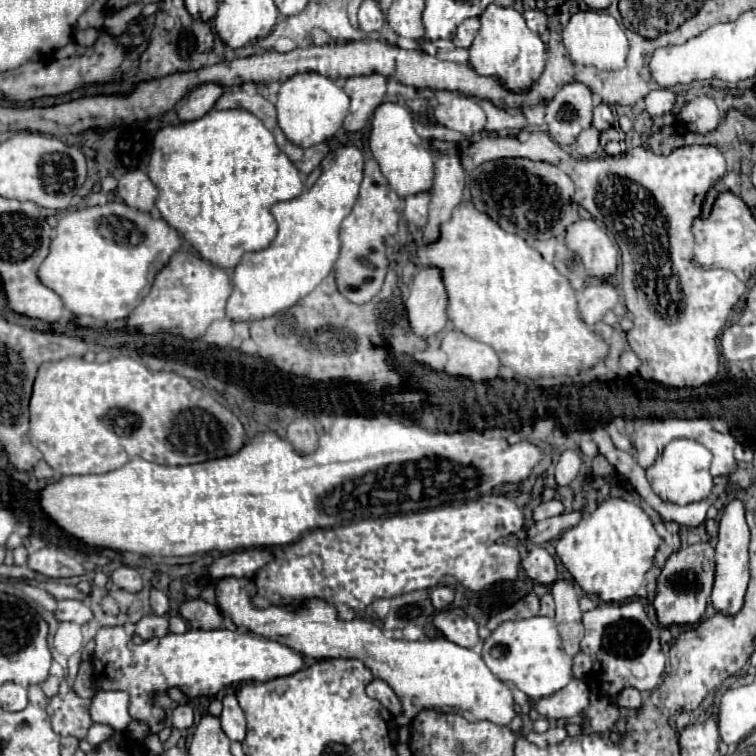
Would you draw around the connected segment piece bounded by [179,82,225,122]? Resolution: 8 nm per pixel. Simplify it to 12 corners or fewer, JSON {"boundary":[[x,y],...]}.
{"boundary":[[205,82],[179,108],[183,122],[197,120],[223,94],[221,84]]}

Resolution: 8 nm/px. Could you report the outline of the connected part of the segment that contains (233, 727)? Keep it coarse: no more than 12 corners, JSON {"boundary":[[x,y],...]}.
{"boundary":[[235,694],[223,698],[221,728],[231,742],[245,740],[245,716]]}

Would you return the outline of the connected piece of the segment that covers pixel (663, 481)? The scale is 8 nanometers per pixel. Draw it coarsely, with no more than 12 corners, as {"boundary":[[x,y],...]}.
{"boundary":[[669,442],[647,468],[653,492],[685,506],[709,496],[713,454]]}

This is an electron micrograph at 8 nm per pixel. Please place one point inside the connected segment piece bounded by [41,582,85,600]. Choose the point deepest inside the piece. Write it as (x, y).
(60, 591)

